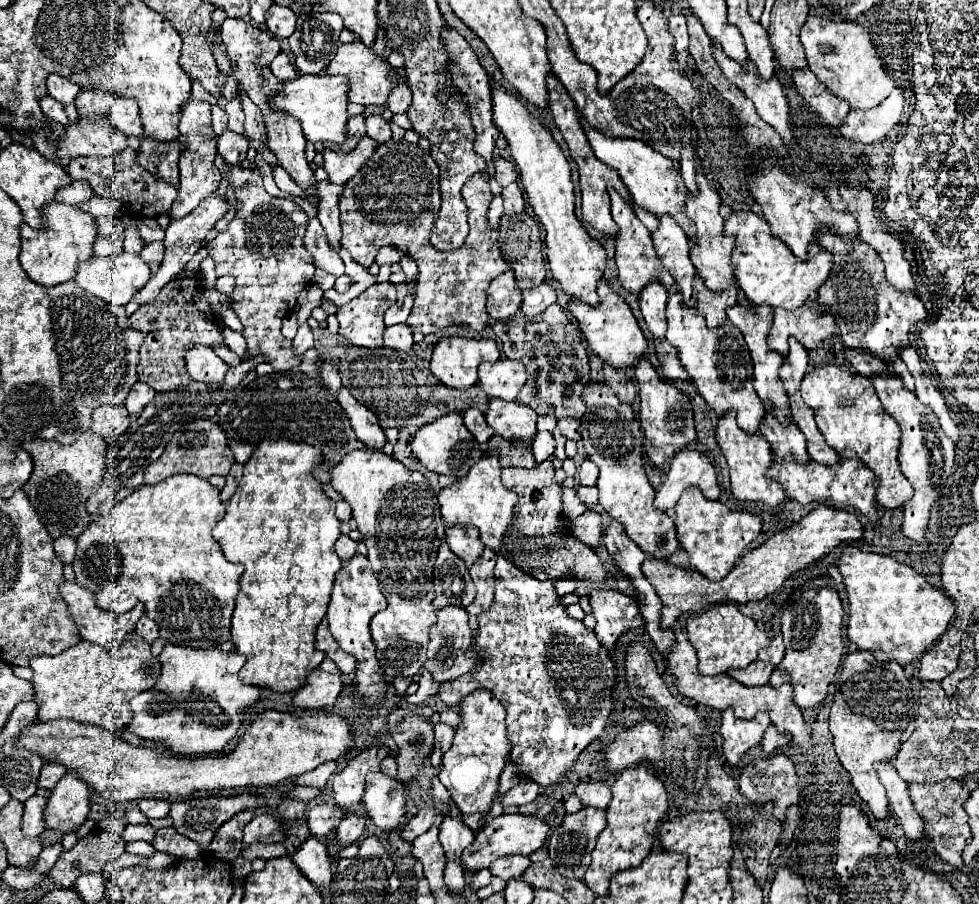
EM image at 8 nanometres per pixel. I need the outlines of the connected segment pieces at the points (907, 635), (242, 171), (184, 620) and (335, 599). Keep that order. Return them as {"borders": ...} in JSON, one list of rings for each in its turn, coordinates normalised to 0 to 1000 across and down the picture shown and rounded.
{"borders":[[[[864,604],[860,608],[860,615],[856,617],[856,631],[862,637],[866,666],[868,666],[868,684],[866,684],[866,706],[878,717],[891,721],[891,726],[897,732],[915,730],[919,737],[930,735],[932,730],[940,728],[952,710],[956,710],[968,695],[972,681],[974,681],[974,668],[972,664],[952,650],[934,628],[915,622],[907,615],[893,615],[887,611],[878,611],[872,604]]],[[[235,183],[233,192],[233,202],[247,228],[233,248],[233,254],[212,268],[210,277],[221,290],[221,303],[235,303],[241,308],[235,330],[239,334],[237,343],[249,361],[251,392],[247,398],[270,394],[270,400],[278,403],[280,412],[294,412],[308,400],[308,394],[298,387],[298,376],[286,369],[286,358],[290,350],[302,341],[304,325],[319,314],[321,290],[311,274],[315,239],[302,223],[276,217],[268,206],[264,186]]],[[[182,524],[182,527],[170,529],[168,533],[157,535],[157,538],[143,538],[143,542],[139,542],[135,549],[127,551],[121,560],[116,560],[116,562],[104,560],[102,571],[80,595],[80,608],[78,608],[78,615],[76,615],[76,622],[74,622],[74,628],[78,633],[78,644],[82,648],[90,650],[92,655],[96,655],[98,668],[104,675],[110,675],[110,677],[116,677],[116,679],[127,679],[127,677],[135,675],[139,670],[139,666],[145,666],[151,684],[161,690],[163,706],[168,706],[174,712],[192,715],[192,717],[221,717],[223,712],[235,708],[235,684],[237,684],[237,677],[239,677],[239,662],[245,653],[245,637],[249,633],[248,625],[238,624],[229,617],[229,613],[225,608],[225,602],[217,595],[217,584],[221,582],[223,575],[229,573],[229,569],[231,569],[231,558],[225,553],[225,544],[212,531],[206,531],[206,529],[200,529],[200,527],[194,527],[194,524]]],[[[364,613],[343,637],[333,684],[335,684],[337,699],[339,699],[341,708],[345,710],[345,715],[364,728],[362,761],[364,761],[364,768],[374,779],[388,779],[396,765],[394,752],[392,752],[386,730],[384,730],[384,715],[378,704],[378,686],[382,679],[386,679],[392,673],[394,673],[394,662],[388,655],[386,642],[382,639],[376,617]]]]}

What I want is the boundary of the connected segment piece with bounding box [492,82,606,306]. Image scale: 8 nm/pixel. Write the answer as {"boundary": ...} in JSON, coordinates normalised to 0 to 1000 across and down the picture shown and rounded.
{"boundary":[[[503,91],[503,135],[515,148],[521,173],[531,186],[531,197],[539,215],[539,223],[558,252],[558,281],[566,310],[570,310],[580,327],[588,327],[594,334],[609,338],[609,314],[615,308],[619,294],[619,279],[611,265],[603,263],[603,259],[586,237],[586,204],[582,197],[582,181],[578,173],[564,153],[560,139],[554,137],[535,117],[533,111],[529,111],[507,91]]]}

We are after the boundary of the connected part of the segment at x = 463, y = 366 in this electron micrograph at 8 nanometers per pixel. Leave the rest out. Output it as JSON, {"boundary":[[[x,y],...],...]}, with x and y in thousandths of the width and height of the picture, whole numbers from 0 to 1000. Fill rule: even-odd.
{"boundary":[[[451,374],[443,383],[441,414],[458,429],[480,429],[488,423],[490,400],[507,400],[511,387],[505,376]]]}

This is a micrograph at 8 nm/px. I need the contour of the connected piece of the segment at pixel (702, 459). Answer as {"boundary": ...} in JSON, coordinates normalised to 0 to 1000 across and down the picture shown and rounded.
{"boundary":[[[699,496],[686,507],[684,522],[682,522],[676,540],[670,546],[668,560],[678,566],[688,562],[695,546],[703,538],[715,538],[723,553],[733,553],[733,549],[735,549],[731,522],[727,518],[725,509],[717,500]]]}

